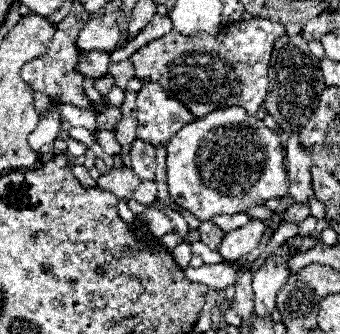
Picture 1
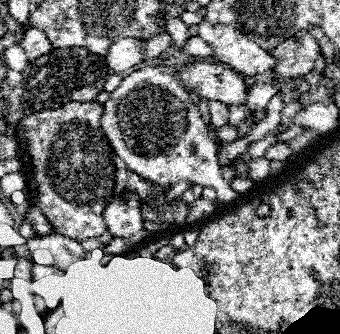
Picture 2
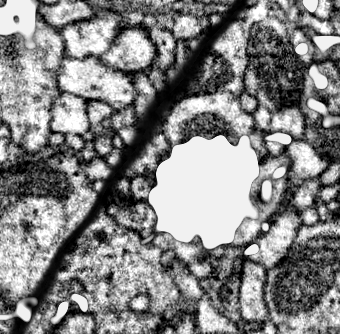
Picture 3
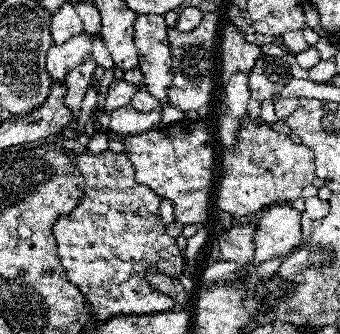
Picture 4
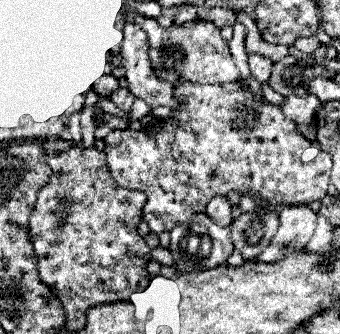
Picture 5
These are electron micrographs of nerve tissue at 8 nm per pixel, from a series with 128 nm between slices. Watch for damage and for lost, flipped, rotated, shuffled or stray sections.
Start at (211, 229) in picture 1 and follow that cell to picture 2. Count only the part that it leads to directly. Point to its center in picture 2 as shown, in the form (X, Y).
(237, 111)

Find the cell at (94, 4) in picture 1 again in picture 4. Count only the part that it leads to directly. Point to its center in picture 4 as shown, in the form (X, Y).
(154, 50)

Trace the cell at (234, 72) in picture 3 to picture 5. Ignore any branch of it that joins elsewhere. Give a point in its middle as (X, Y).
(184, 53)

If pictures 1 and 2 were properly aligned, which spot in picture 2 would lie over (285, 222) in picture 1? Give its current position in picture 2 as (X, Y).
(203, 54)

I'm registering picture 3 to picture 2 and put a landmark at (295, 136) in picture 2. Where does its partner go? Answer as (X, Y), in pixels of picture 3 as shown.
(184, 284)

